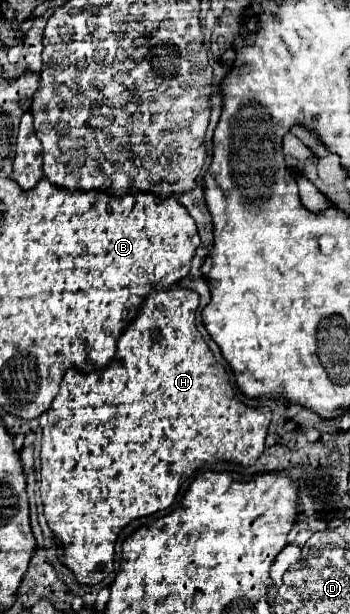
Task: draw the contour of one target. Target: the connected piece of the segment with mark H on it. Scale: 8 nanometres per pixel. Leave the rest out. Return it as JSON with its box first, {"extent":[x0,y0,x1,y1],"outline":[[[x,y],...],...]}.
{"extent":[40,285,270,585],"outline":[[[174,285],[174,287],[162,289],[162,291],[154,289],[142,301],[142,307],[140,307],[136,319],[132,319],[130,325],[122,331],[114,359],[106,367],[102,367],[100,371],[90,371],[90,373],[82,373],[82,371],[70,367],[60,383],[60,393],[54,397],[54,401],[48,409],[48,425],[44,427],[44,439],[42,439],[40,497],[44,503],[46,521],[48,521],[50,529],[54,531],[56,543],[60,547],[60,561],[76,575],[78,583],[98,585],[108,573],[112,573],[112,569],[114,569],[114,543],[116,543],[120,529],[138,517],[146,517],[150,513],[170,507],[186,477],[194,475],[204,465],[212,465],[216,461],[232,461],[232,463],[240,463],[240,465],[252,465],[264,451],[264,439],[266,439],[266,431],[268,431],[268,423],[270,423],[270,409],[268,407],[248,407],[238,399],[224,367],[214,359],[204,337],[196,329],[196,309],[198,309],[198,293],[194,293],[188,287]]]}

